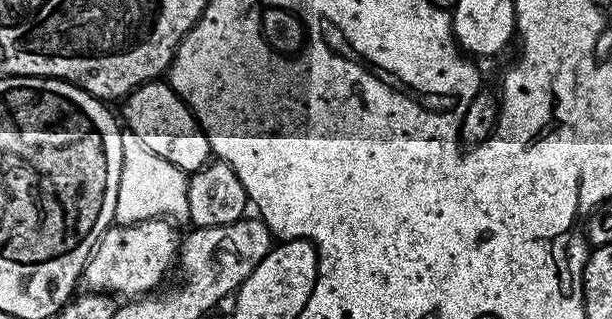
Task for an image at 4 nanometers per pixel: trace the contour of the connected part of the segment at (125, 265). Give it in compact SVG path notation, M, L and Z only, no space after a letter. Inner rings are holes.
M159 219L157 221L141 221L135 225L120 225L115 224L113 227L107 229L105 235L101 237L98 241L98 245L94 248L93 253L90 254L88 263L86 264L86 270L82 273L82 281L84 282L85 288L87 290L93 291L95 293L105 293L107 295L119 295L118 293L123 293L123 298L126 299L137 299L143 295L149 294L154 291L154 288L161 283L166 277L166 272L171 268L175 268L176 262L178 260L178 255L180 252L180 233L177 233L175 226L171 222L165 219Z

